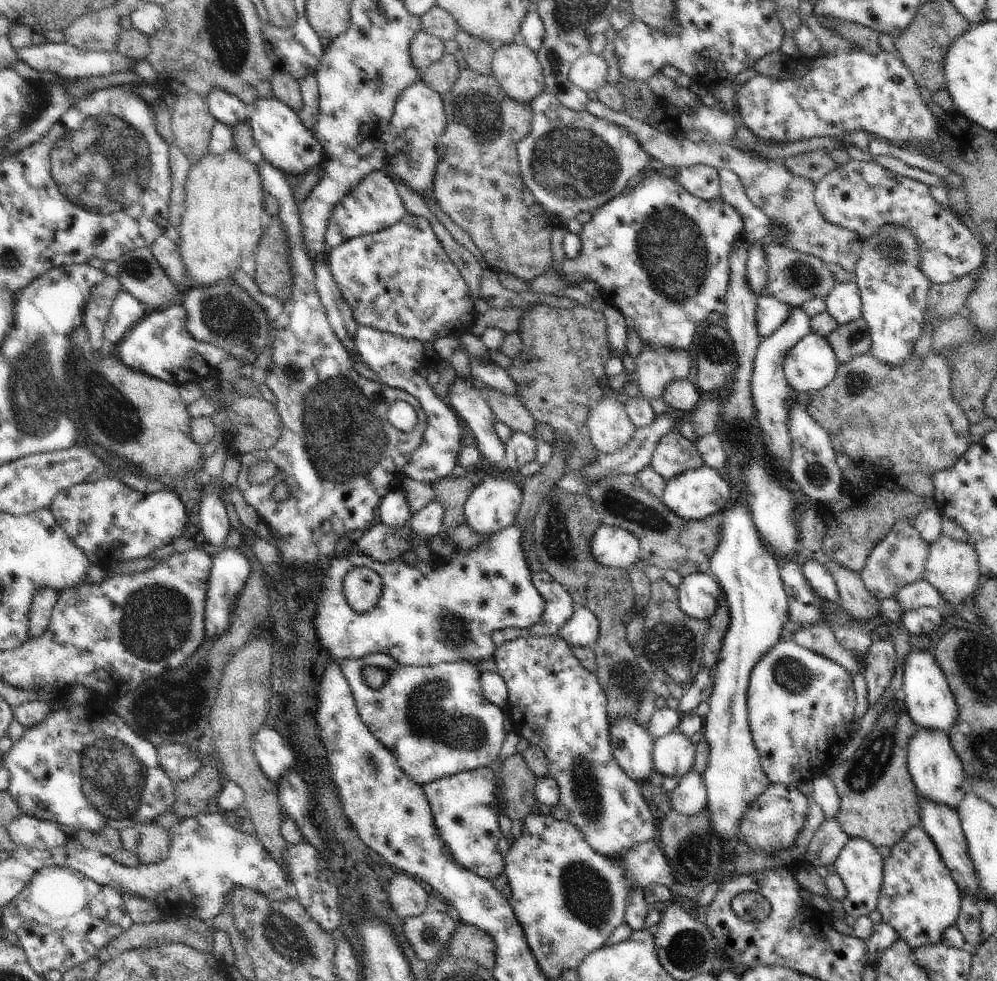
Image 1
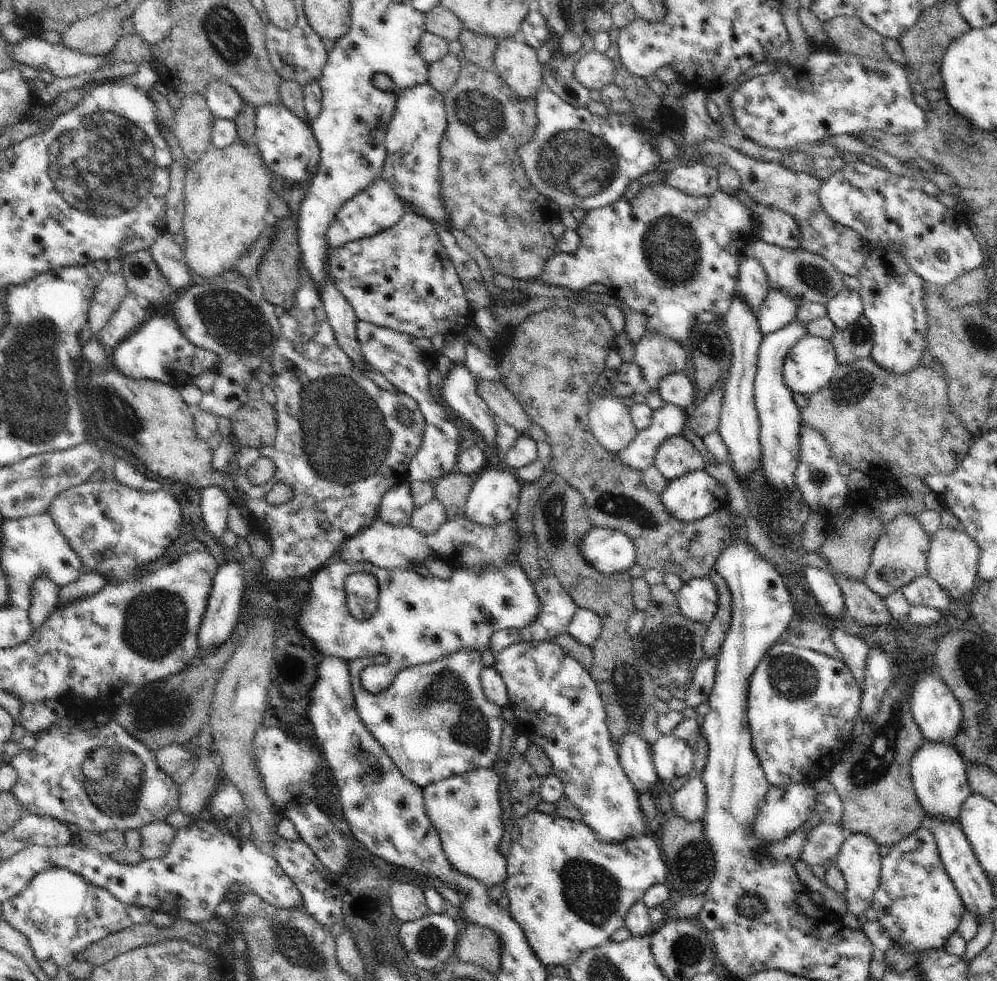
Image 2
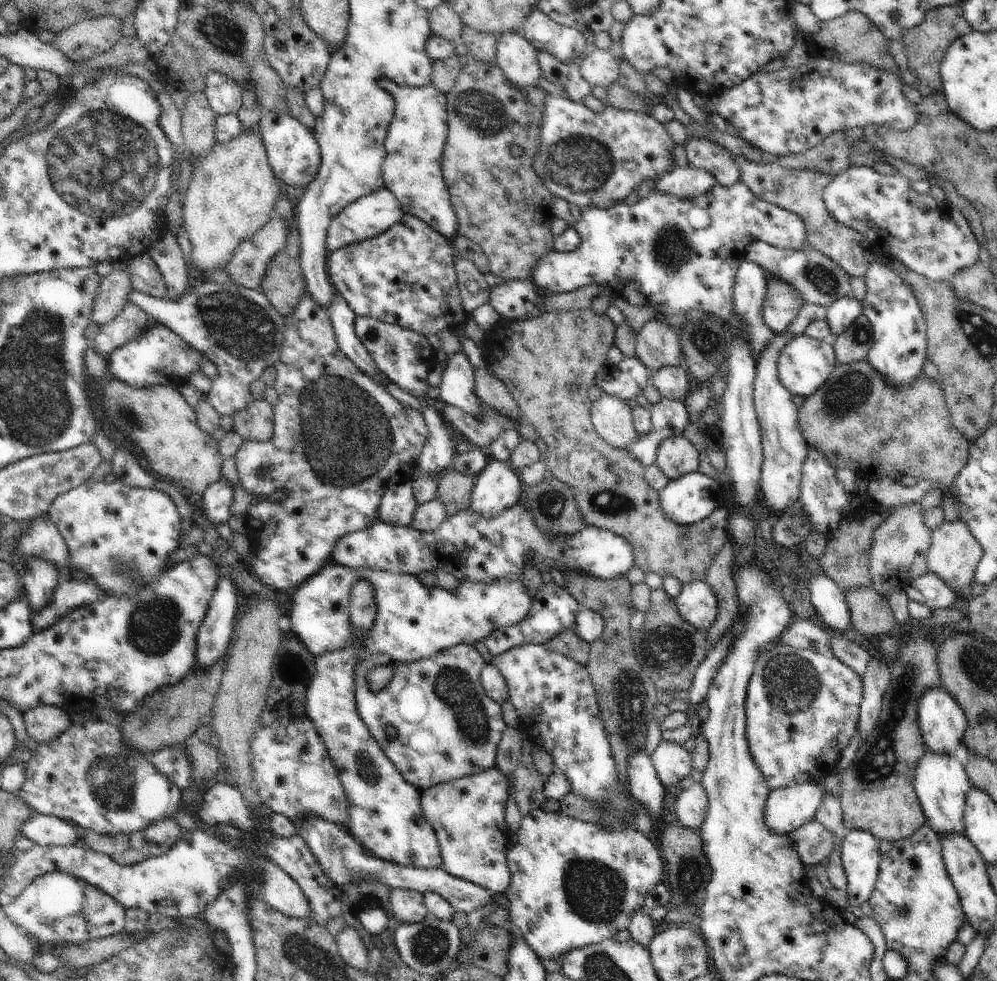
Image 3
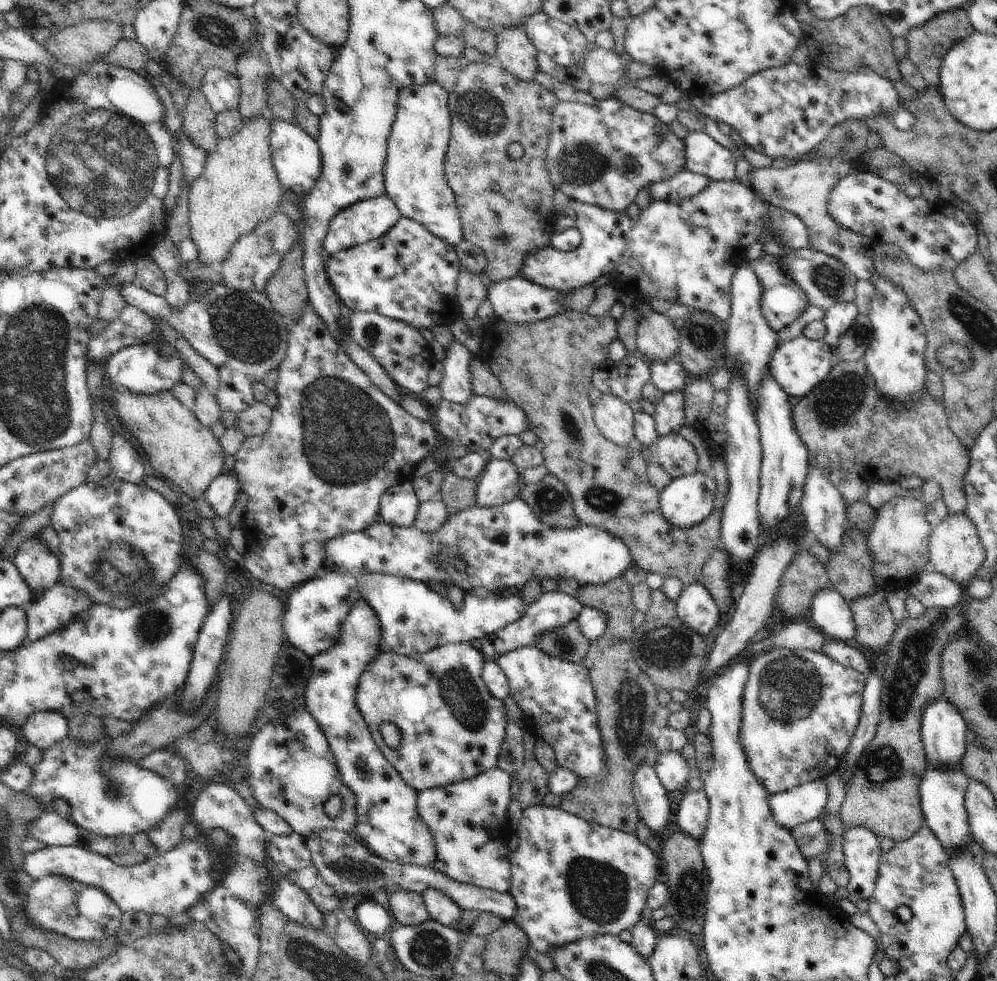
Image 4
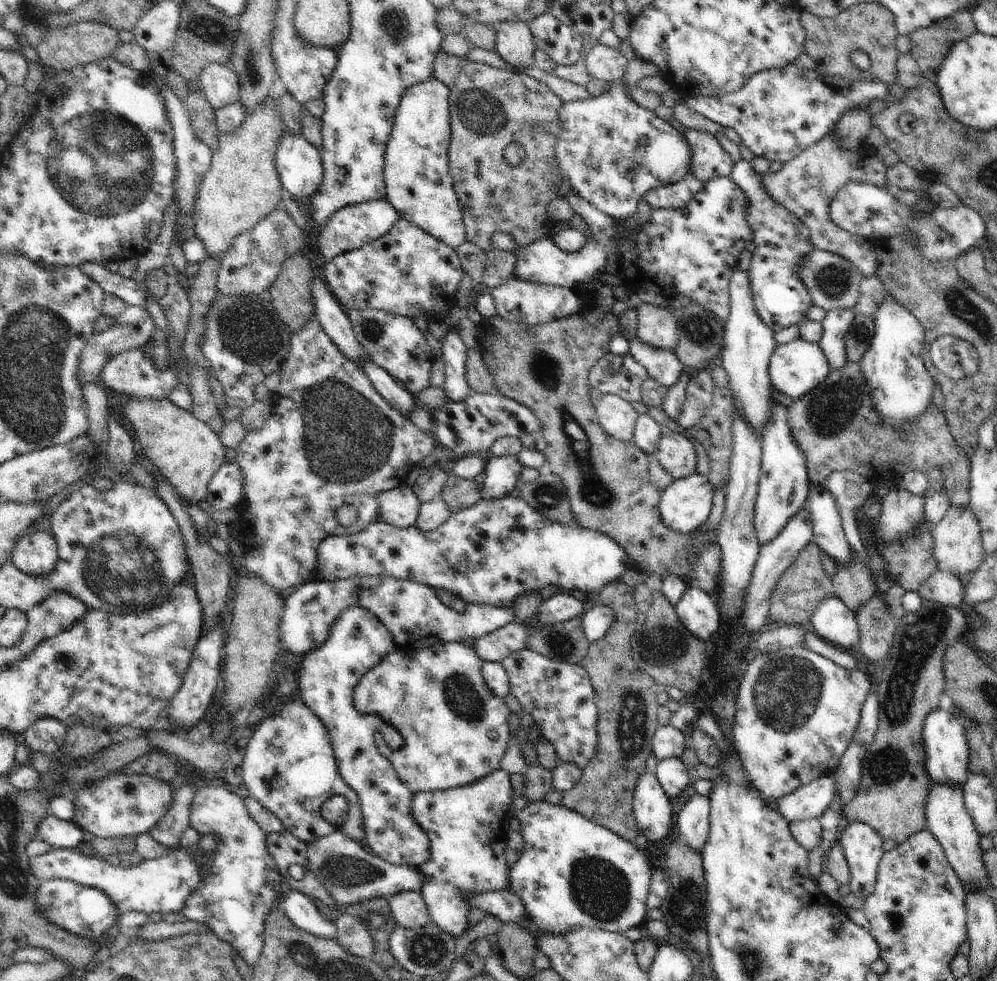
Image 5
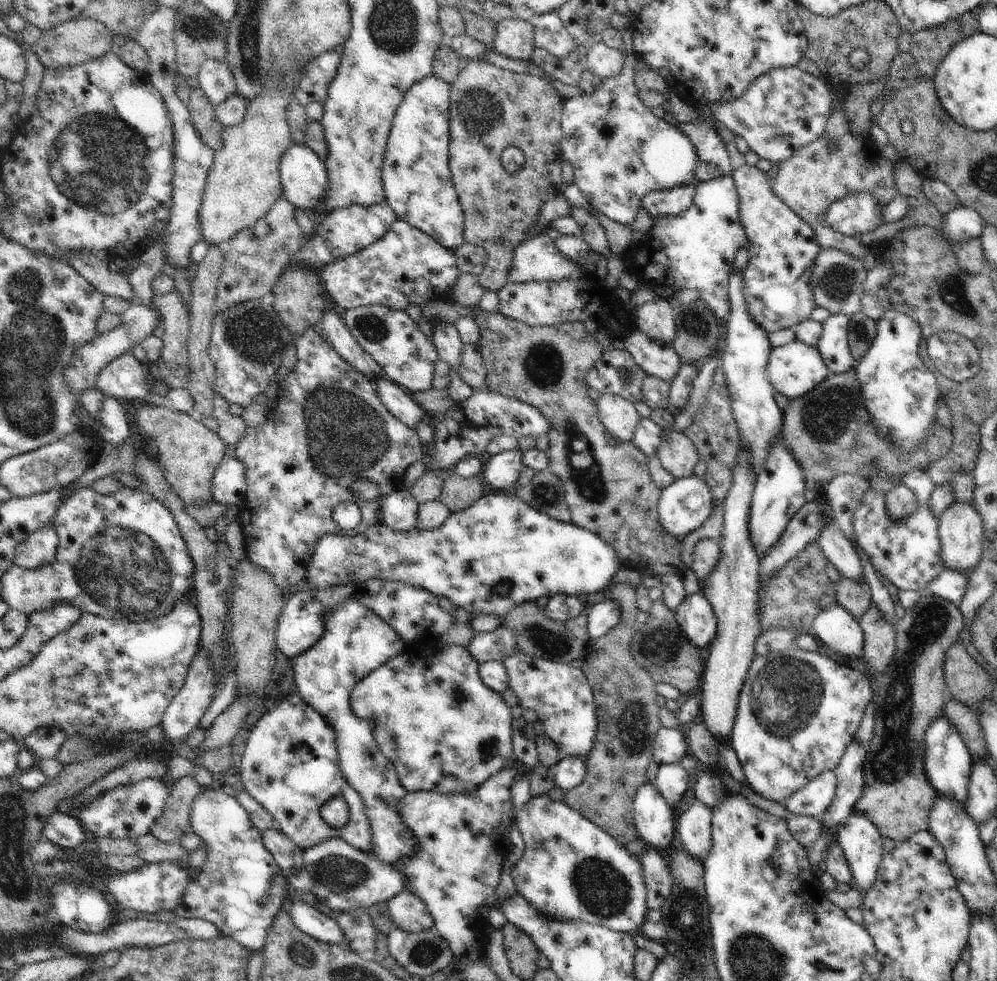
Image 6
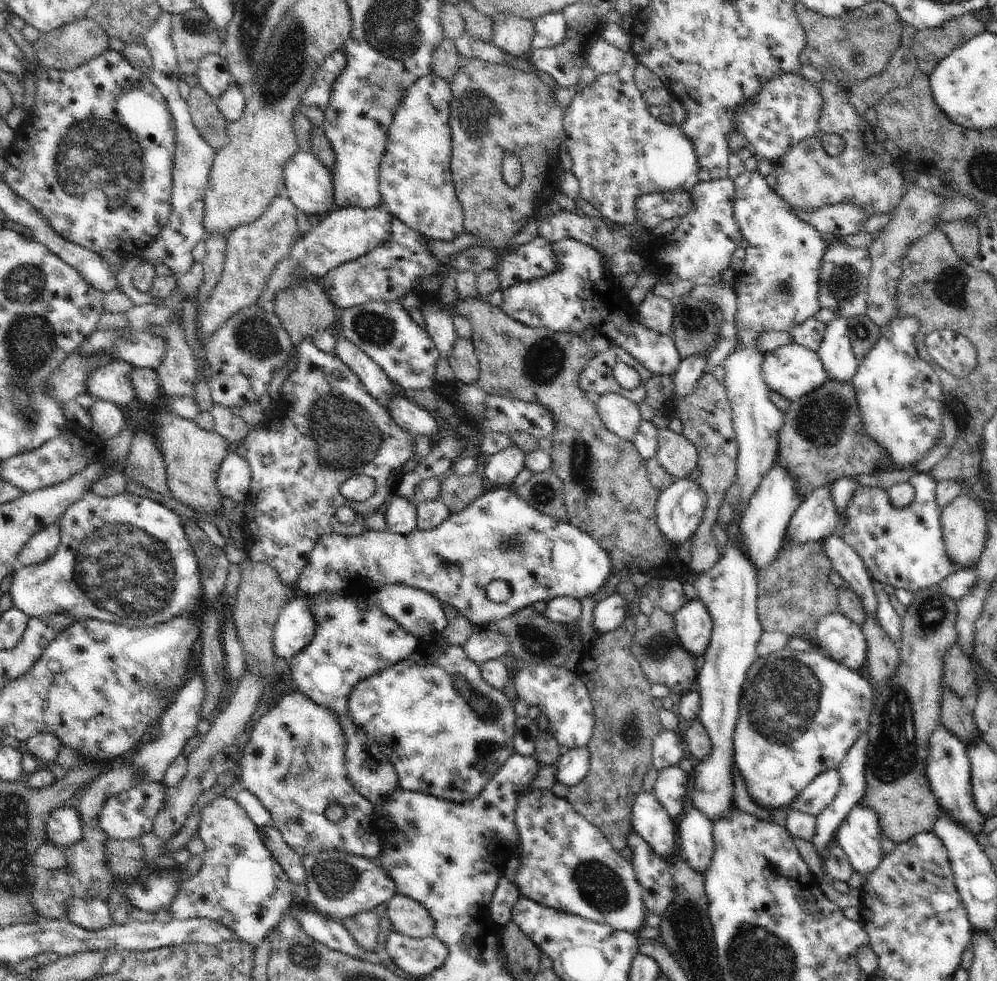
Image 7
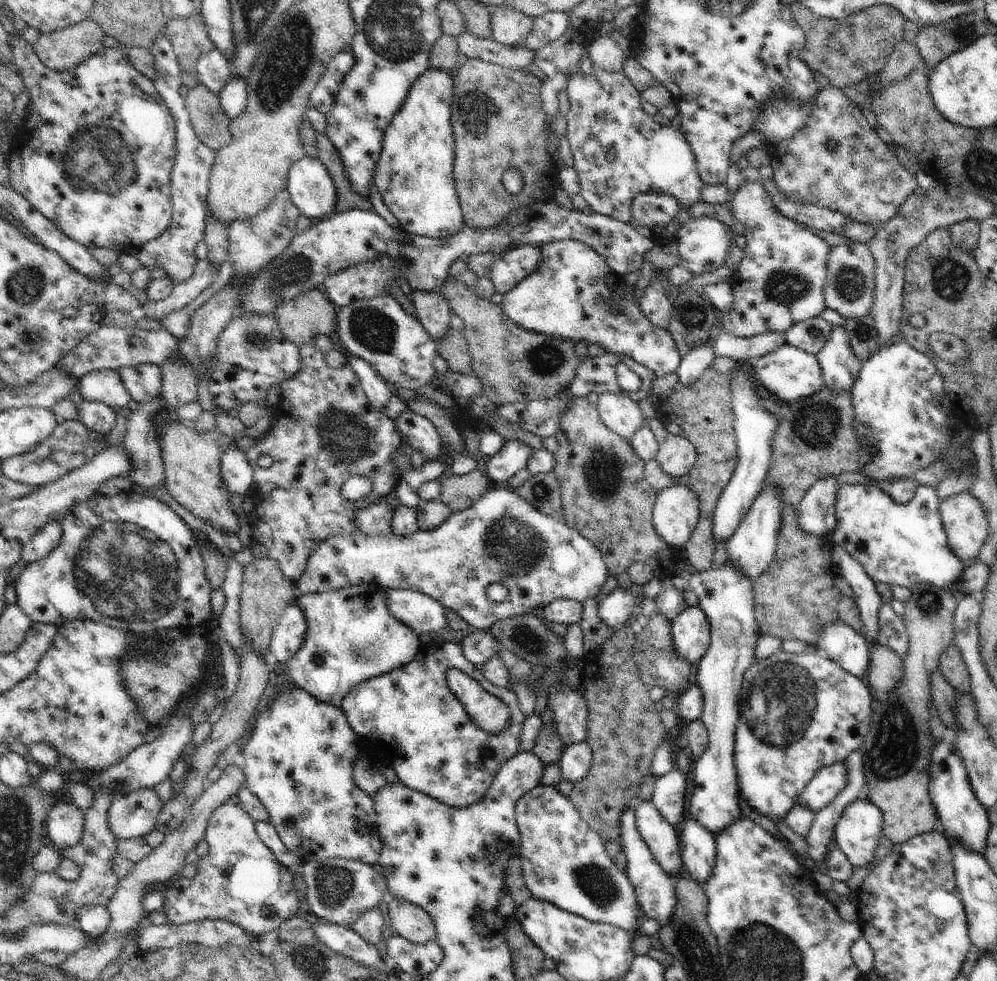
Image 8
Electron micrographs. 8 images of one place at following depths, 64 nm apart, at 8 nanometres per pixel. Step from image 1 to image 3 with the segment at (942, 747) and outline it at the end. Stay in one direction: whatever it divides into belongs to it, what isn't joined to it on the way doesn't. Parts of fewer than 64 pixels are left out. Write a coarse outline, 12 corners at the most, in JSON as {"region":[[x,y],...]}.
{"region":[[928,751],[914,788],[938,836],[965,836],[971,782],[954,755]]}

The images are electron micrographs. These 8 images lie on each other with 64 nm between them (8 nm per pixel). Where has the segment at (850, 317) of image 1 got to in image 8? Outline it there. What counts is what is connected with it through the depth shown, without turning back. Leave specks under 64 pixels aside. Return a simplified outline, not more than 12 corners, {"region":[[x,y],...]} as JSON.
{"region":[[843,325],[817,355],[827,388],[851,390],[863,362]]}

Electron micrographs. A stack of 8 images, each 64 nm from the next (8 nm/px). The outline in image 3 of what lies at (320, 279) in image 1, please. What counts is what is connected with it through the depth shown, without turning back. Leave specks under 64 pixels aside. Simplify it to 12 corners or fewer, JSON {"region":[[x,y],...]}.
{"region":[[336,293],[328,306],[340,350],[374,382],[382,372],[356,336],[353,310]]}

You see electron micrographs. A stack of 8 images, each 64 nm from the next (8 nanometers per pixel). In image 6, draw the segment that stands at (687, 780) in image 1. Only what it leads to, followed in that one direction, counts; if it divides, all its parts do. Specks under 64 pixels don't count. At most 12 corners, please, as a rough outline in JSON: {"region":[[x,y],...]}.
{"region":[[694,800],[676,818],[673,848],[704,862],[712,846],[710,808]]}

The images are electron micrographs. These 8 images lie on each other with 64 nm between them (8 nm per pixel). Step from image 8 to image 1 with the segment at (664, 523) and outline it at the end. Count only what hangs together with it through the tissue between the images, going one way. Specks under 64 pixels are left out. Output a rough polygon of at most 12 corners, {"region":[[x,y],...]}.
{"region":[[704,465],[667,481],[660,499],[678,517],[721,512],[728,484]]}

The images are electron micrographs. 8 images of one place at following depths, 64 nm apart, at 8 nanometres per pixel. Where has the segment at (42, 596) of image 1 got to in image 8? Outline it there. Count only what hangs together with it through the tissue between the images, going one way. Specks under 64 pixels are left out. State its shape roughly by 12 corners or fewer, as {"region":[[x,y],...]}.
{"region":[[60,521],[45,525],[21,553],[27,564],[45,558],[62,539]]}

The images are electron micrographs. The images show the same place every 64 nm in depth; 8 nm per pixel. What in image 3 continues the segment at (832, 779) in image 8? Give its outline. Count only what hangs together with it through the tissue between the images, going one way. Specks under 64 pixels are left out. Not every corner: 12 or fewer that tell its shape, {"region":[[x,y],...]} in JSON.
{"region":[[820,782],[771,790],[766,826],[790,834],[815,818]]}

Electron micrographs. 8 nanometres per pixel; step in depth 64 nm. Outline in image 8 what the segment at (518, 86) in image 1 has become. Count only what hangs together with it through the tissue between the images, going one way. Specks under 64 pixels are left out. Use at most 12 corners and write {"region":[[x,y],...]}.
{"region":[[491,10],[492,41],[524,45],[534,18],[516,10]]}

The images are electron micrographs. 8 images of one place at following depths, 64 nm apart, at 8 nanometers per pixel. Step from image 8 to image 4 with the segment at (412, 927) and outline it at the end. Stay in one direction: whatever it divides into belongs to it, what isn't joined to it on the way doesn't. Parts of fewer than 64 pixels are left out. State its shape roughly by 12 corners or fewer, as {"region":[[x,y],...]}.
{"region":[[397,890],[389,895],[392,919],[418,926],[429,919],[423,894]]}

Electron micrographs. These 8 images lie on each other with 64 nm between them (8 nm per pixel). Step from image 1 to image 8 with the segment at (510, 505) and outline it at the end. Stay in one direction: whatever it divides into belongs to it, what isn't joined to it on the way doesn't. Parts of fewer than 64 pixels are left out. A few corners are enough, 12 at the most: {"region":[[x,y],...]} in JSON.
{"region":[[518,440],[488,460],[494,487],[505,486],[534,452]]}

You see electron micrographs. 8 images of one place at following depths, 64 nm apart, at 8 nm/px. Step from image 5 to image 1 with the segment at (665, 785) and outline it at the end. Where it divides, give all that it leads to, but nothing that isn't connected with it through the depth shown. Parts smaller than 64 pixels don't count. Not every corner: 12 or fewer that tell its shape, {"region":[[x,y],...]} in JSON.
{"region":[[674,730],[657,738],[657,777],[693,770],[695,744]]}

